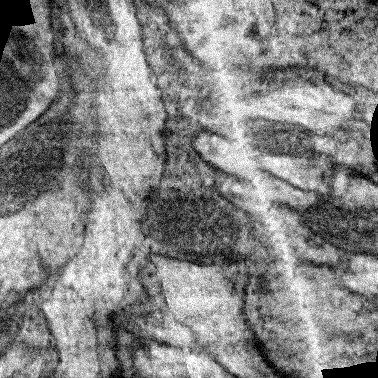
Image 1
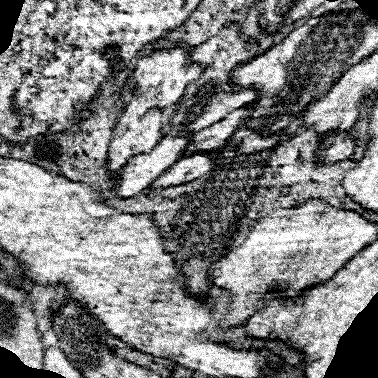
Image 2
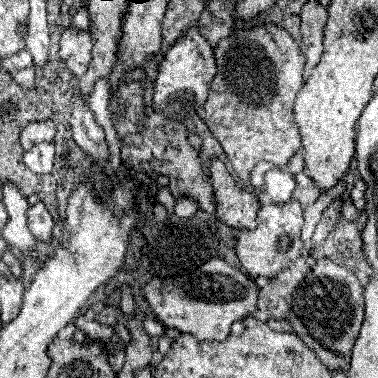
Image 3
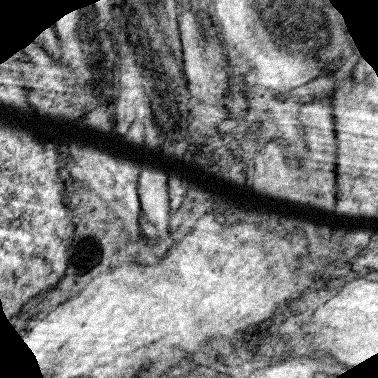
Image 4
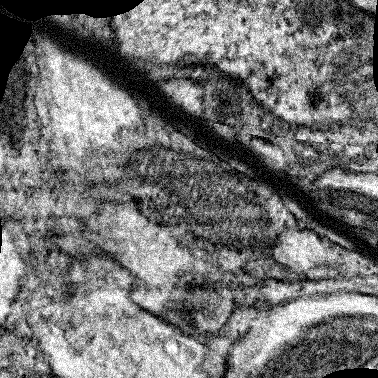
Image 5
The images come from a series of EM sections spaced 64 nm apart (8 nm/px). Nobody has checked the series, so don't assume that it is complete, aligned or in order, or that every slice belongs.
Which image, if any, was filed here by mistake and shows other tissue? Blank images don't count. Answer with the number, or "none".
3

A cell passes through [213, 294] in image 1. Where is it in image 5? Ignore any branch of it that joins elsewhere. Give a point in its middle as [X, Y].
[153, 256]

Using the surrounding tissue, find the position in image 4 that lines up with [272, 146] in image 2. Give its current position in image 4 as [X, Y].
[195, 124]

